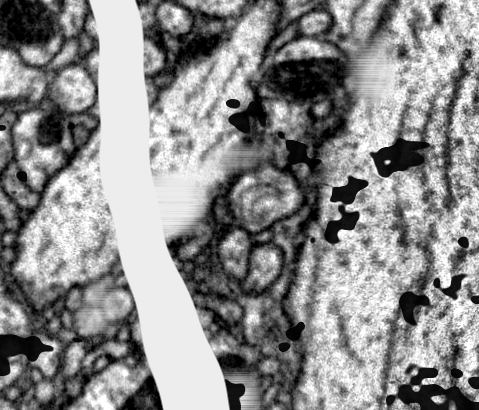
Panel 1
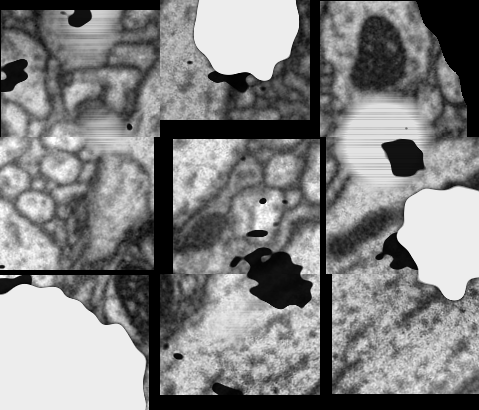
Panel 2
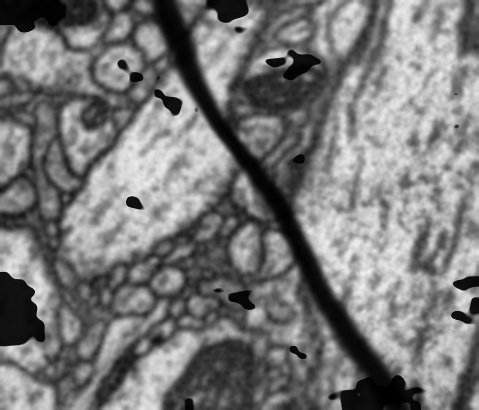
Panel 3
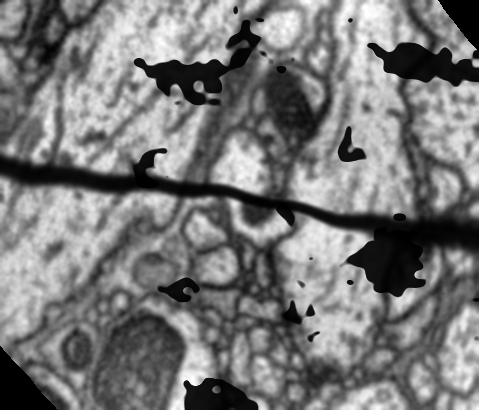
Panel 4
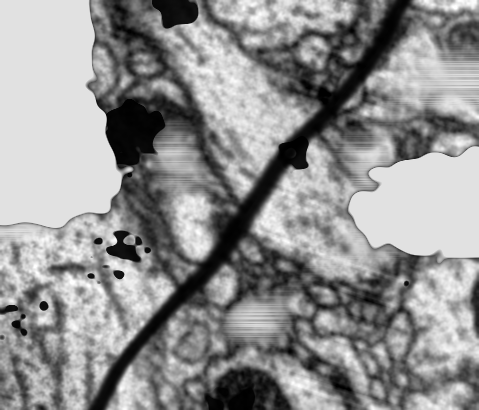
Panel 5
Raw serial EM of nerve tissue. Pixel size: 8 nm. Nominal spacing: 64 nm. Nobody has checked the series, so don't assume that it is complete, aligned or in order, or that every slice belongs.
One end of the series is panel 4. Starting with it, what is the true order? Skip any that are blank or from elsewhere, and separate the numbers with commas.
4, 5, 3, 1, 2

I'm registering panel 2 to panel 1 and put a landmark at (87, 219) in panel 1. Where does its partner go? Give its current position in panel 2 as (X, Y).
(178, 73)

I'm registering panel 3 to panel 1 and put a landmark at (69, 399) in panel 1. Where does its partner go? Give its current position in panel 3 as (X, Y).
(108, 385)

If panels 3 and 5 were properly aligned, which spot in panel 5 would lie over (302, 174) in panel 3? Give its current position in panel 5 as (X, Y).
(145, 205)

